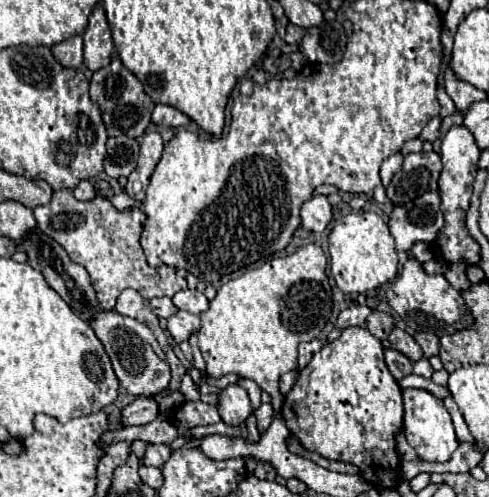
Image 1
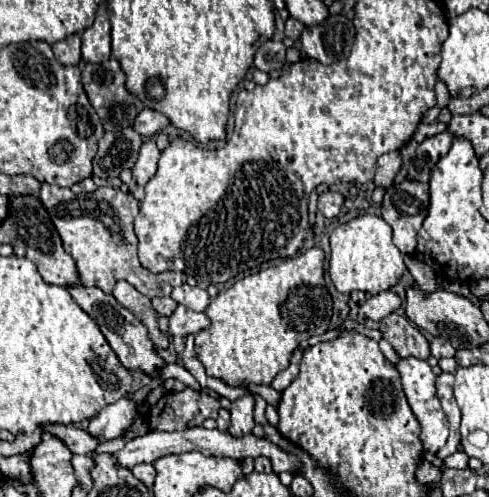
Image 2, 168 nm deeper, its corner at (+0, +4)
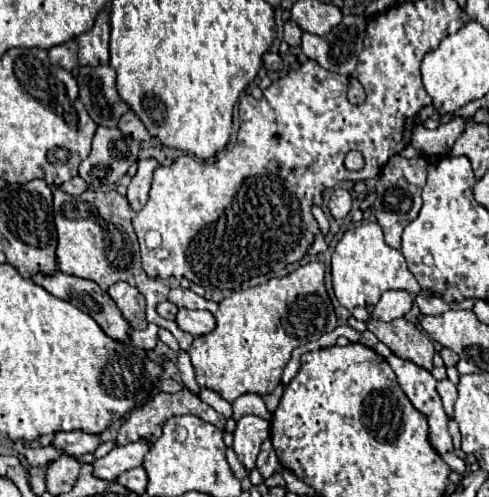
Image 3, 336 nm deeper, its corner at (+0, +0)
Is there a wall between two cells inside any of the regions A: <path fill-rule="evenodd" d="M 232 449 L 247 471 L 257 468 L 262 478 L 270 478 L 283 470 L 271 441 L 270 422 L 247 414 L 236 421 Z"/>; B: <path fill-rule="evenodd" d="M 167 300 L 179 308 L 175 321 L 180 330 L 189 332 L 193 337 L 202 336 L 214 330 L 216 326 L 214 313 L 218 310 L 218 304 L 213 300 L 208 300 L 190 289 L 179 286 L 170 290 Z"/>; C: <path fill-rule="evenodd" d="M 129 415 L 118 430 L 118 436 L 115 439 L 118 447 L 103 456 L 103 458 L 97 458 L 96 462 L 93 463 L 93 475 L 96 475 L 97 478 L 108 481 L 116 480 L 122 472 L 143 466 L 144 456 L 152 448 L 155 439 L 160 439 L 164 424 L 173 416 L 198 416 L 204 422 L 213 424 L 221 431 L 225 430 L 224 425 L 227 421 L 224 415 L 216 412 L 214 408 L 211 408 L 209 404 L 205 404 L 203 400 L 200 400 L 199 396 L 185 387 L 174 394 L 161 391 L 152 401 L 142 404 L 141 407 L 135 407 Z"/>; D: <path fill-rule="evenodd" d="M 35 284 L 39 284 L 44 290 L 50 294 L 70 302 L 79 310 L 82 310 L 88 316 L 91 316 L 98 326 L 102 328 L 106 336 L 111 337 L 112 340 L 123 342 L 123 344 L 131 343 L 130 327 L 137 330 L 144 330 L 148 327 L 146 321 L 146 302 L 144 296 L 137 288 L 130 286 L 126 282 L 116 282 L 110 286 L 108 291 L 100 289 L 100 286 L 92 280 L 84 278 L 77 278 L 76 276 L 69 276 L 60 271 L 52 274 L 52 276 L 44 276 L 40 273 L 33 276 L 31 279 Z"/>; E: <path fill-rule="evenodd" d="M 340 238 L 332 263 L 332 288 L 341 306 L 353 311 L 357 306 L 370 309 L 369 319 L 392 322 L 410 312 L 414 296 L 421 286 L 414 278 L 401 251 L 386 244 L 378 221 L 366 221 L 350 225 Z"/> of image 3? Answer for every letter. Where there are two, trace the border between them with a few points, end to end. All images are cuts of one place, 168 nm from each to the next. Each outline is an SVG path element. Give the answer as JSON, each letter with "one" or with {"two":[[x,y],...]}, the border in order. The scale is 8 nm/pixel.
{"A":{"two":[[270,439],[267,438],[260,445],[255,459],[255,467]]},"B":{"two":[[179,309],[181,307],[206,309],[213,315]]},"C":{"two":[[152,442],[141,439],[118,445]]},"D":{"two":[[107,291],[106,293],[131,326]]},"E":{"two":[[413,296],[405,289],[387,289],[381,294],[378,301],[369,308]]}}

